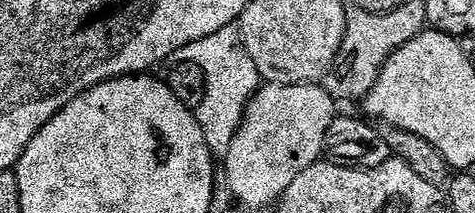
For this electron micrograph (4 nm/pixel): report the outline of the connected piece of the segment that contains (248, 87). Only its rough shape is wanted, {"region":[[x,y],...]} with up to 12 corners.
{"region":[[240,26],[175,53],[207,77],[195,109],[223,157],[262,86]]}

